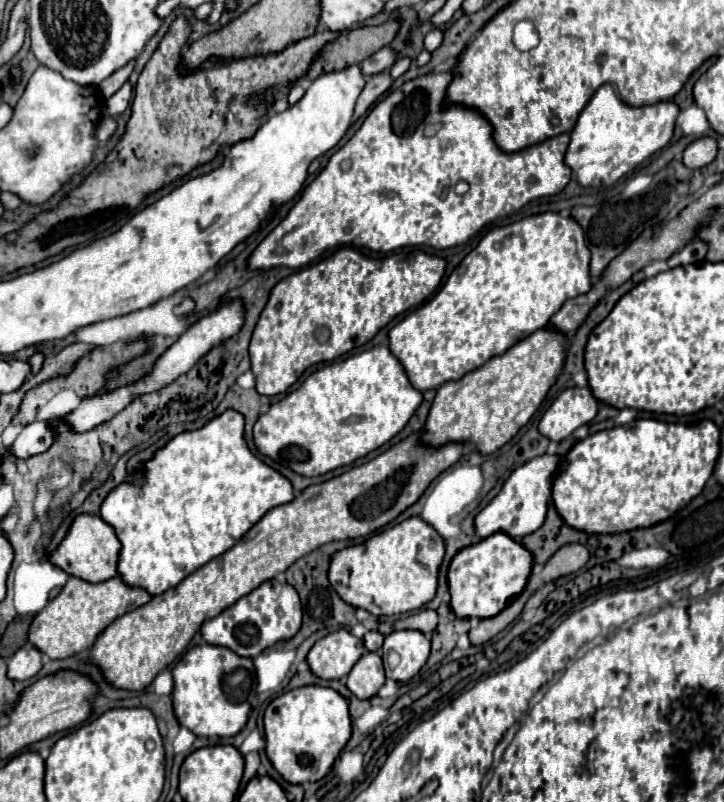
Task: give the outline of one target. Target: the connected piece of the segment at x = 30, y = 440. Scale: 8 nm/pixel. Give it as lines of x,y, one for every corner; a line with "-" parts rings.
36,420
18,434
14,444
8,448
8,454
14,458
30,458
46,452
56,440
56,428
48,420

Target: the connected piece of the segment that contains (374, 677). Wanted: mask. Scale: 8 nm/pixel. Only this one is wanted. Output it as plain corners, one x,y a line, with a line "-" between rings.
366,652
360,656
360,660
350,670
346,686
356,698
368,700
368,698
376,696
376,692
380,690
384,680
386,680
386,676
384,676
384,666
382,666
380,654

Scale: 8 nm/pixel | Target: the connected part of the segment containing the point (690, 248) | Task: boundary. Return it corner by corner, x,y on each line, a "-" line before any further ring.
694,240
690,244
686,244
680,252
676,252
670,260
668,260
668,266
670,268
676,268
676,266
686,266
686,264
698,264
704,260
704,254
708,252
708,246
706,242
700,242
700,240

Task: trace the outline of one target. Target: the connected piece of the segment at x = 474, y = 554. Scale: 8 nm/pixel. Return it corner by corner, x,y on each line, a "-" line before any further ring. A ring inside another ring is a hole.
496,532
474,546
460,550
448,568
448,590
450,590
450,610
458,618
492,618
506,604
518,596
530,576
532,568
530,552
522,544
510,540
510,536

